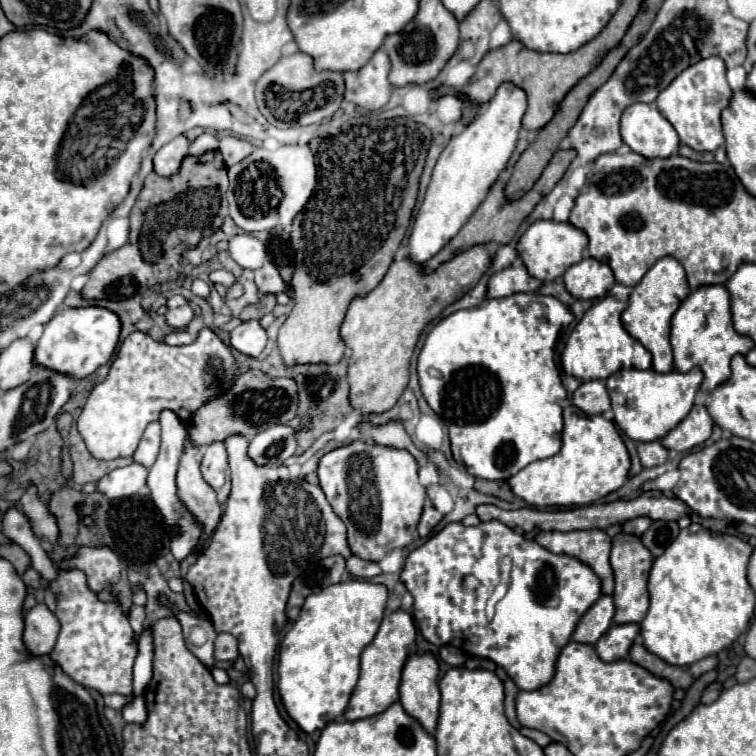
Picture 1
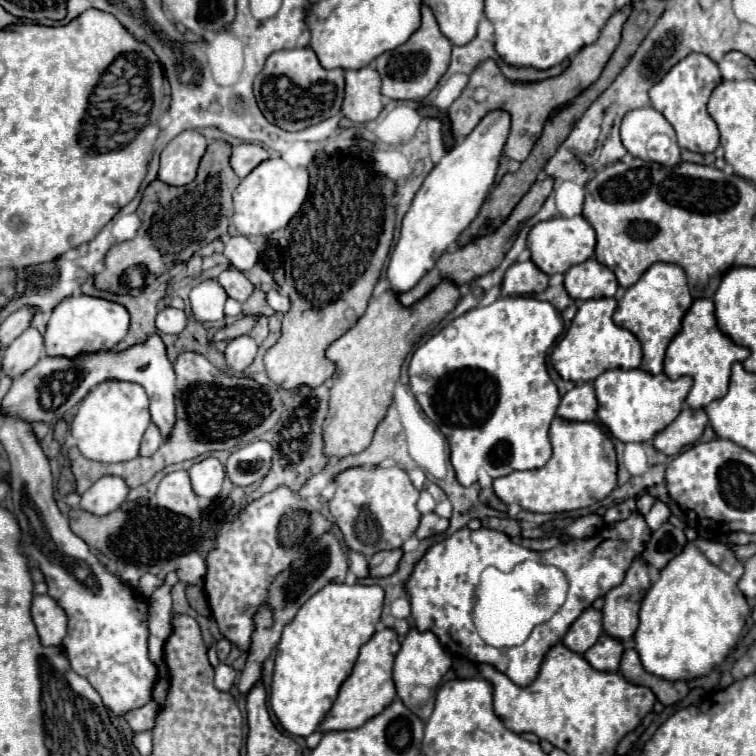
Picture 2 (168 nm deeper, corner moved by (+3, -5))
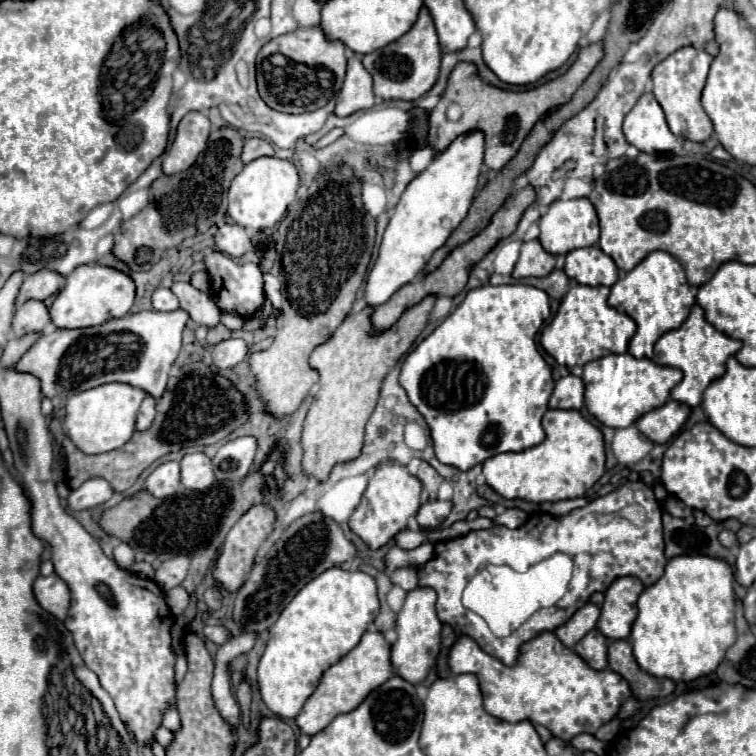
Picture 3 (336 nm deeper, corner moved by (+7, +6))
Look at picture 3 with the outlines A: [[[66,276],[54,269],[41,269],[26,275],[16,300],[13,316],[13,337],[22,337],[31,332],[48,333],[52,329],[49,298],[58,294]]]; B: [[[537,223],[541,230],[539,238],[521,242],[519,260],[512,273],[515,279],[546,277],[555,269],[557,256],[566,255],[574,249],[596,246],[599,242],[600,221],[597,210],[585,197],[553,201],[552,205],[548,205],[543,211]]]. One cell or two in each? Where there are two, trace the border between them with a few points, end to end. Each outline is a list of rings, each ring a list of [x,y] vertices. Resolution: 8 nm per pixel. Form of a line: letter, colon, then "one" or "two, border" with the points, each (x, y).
A: two, border (47, 301), (39, 297), (28, 297), (16, 306)
B: two, border (539, 238), (540, 244), (548, 252), (556, 256)

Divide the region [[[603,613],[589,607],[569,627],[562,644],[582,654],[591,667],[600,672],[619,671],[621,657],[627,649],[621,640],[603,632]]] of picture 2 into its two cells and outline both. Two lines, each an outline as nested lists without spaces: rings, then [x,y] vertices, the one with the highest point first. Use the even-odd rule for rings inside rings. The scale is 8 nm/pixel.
[[[589,607],[581,613],[569,627],[562,644],[565,644],[569,650],[584,654],[589,648],[597,643],[600,634],[603,633],[603,613],[594,607]]]
[[[603,632],[597,639],[597,643],[584,652],[582,656],[589,661],[589,664],[595,670],[617,672],[625,649],[627,649],[627,646],[621,640]]]

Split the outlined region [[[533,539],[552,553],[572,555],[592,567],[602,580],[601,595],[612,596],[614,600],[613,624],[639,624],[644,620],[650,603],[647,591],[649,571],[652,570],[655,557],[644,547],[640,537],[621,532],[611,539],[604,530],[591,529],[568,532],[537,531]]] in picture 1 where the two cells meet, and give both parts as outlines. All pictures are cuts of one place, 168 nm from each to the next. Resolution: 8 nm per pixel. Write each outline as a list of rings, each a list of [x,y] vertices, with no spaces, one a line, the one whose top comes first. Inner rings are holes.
[[[604,530],[537,531],[533,539],[552,553],[572,555],[592,567],[602,580],[601,595],[613,594],[615,581],[610,566],[612,543]]]
[[[621,532],[611,539],[611,543],[610,566],[612,566],[615,581],[614,591],[611,595],[615,605],[612,622],[613,624],[639,624],[648,612],[650,599],[647,585],[649,571],[652,570],[655,557],[647,547],[644,547],[637,535]]]

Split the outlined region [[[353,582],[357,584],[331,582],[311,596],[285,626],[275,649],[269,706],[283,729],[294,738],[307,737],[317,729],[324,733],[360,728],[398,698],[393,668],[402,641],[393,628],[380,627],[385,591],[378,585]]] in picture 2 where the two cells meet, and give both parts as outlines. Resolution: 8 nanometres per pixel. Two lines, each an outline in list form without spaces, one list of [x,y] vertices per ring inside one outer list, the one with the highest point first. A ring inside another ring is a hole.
[[[353,581],[353,586],[347,586],[349,582],[327,584],[317,594],[311,596],[297,612],[290,624],[283,629],[280,642],[274,652],[273,681],[268,691],[269,706],[275,713],[277,720],[290,736],[307,737],[312,732],[320,729],[325,716],[333,707],[333,702],[339,695],[339,689],[343,682],[349,678],[355,667],[359,651],[367,641],[380,628],[380,619],[384,608],[385,591],[381,586],[361,581]]]
[[[381,626],[359,651],[349,678],[343,682],[333,707],[321,723],[320,731],[347,731],[360,728],[367,720],[381,714],[398,698],[393,681],[395,656],[401,649],[401,638],[393,628]]]

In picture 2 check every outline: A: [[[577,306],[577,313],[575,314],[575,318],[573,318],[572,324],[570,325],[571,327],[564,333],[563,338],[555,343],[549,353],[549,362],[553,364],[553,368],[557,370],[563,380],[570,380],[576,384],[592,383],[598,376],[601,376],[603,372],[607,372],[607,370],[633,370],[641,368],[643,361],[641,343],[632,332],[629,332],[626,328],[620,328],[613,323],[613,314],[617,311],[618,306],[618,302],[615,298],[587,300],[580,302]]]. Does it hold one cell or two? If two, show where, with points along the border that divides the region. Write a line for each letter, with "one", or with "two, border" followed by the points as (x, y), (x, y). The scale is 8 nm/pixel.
A: one

